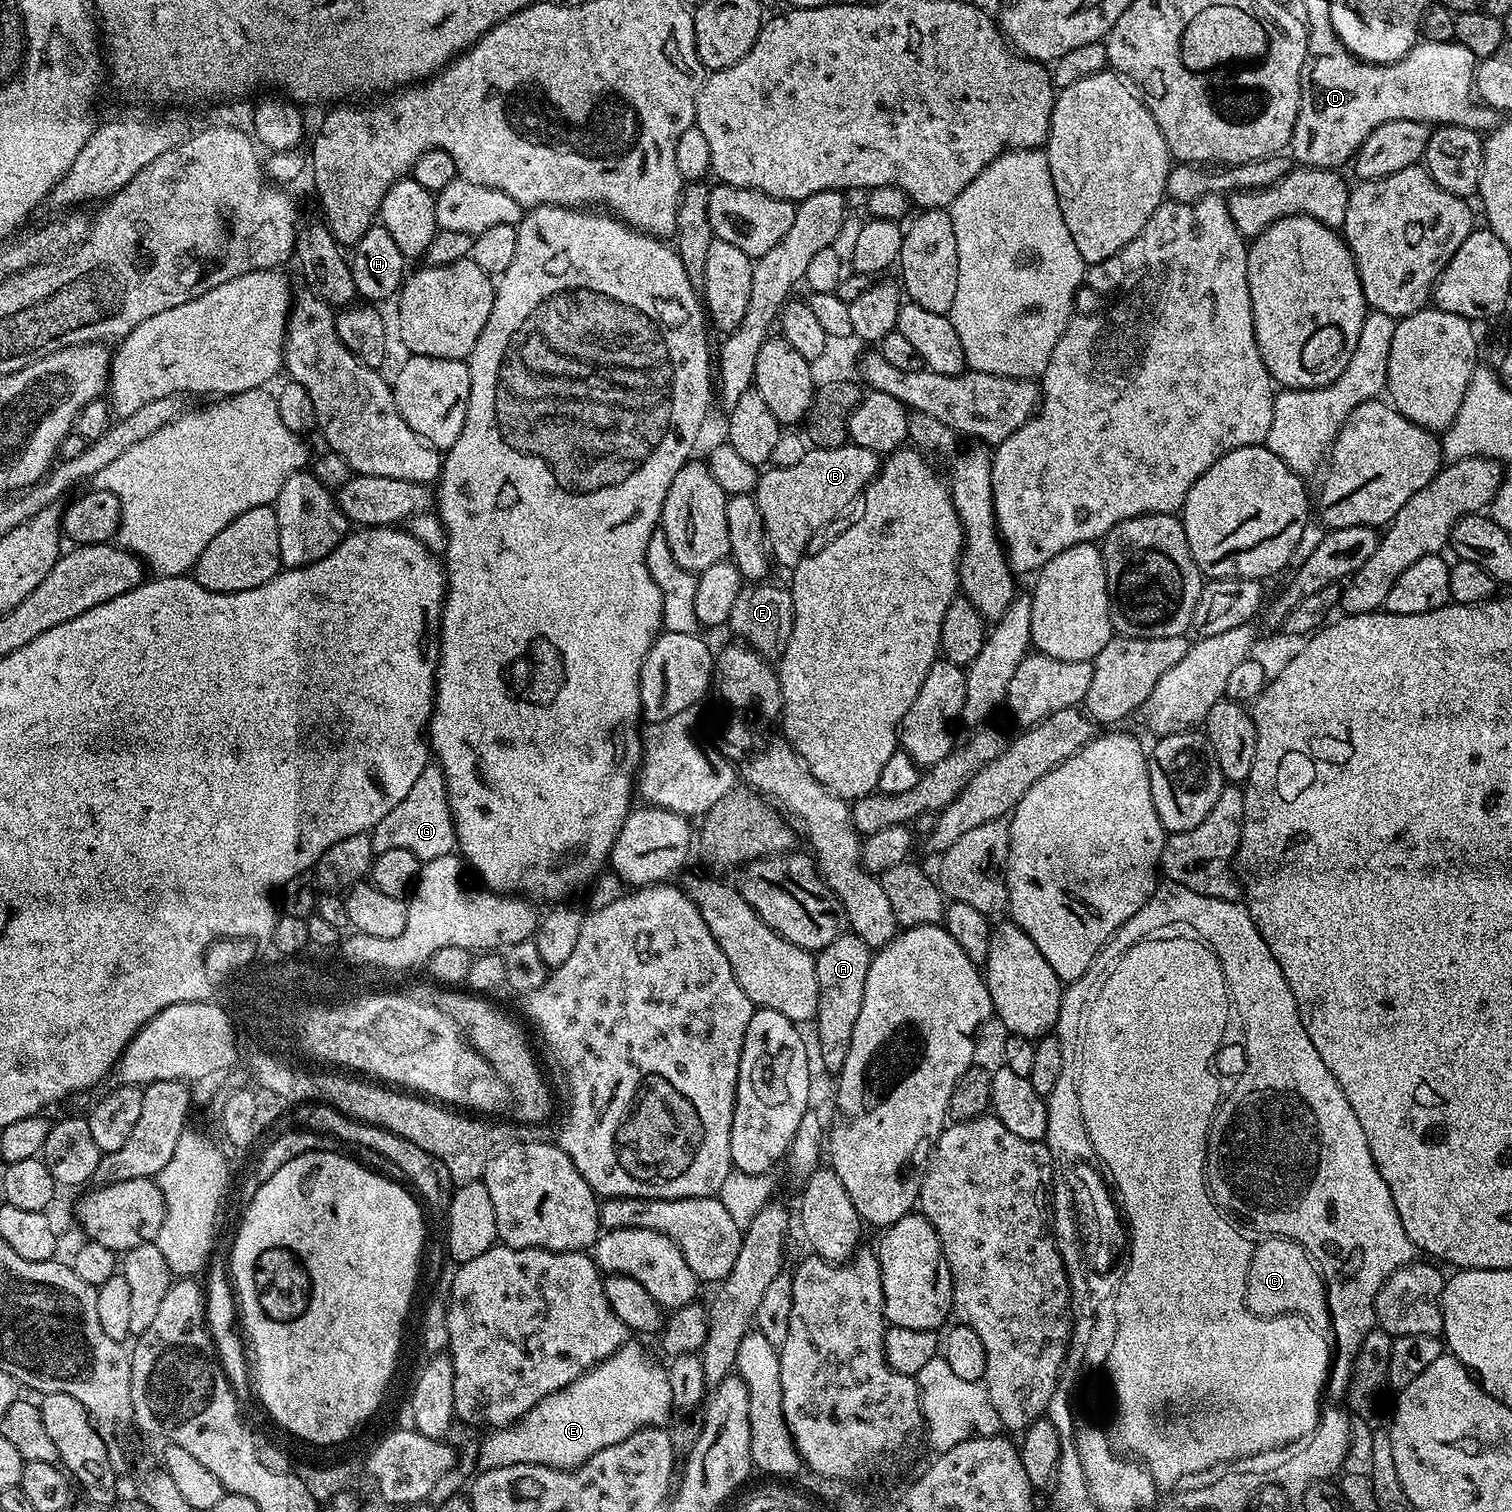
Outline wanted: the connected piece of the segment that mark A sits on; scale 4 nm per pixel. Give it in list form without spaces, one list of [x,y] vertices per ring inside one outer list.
[[[851,930],[830,942],[824,949],[815,953],[816,977],[818,978],[818,1010],[814,1027],[816,1027],[816,1040],[820,1043],[820,1060],[824,1068],[832,1074],[839,1073],[840,1067],[846,1062],[846,1054],[850,1054],[850,1038],[854,1034],[854,1022],[858,1022],[858,1013],[862,1010],[862,994],[866,994],[866,974],[870,970],[873,949],[862,942]]]

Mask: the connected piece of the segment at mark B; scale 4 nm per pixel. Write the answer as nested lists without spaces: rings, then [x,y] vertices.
[[[849,442],[840,448],[809,447],[795,466],[765,467],[754,485],[754,495],[771,559],[785,570],[795,568],[809,551],[812,535],[863,493],[880,471],[881,463],[877,453]]]

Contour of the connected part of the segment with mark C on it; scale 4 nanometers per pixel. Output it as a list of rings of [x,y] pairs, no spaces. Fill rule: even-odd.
[[[1265,1237],[1252,1252],[1250,1270],[1247,1272],[1247,1306],[1255,1316],[1276,1317],[1280,1315],[1305,1316],[1306,1310],[1322,1310],[1320,1282],[1302,1256],[1305,1249],[1284,1237]]]

